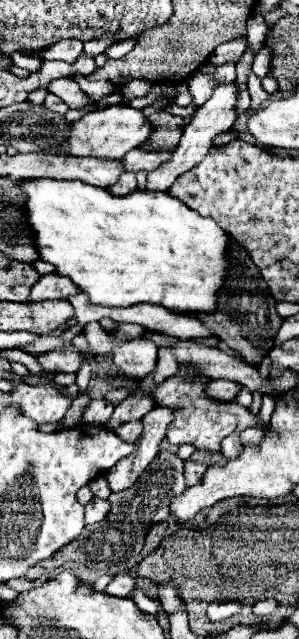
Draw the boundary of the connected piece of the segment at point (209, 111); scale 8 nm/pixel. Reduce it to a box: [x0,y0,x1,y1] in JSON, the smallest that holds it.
[146,83,236,191]

